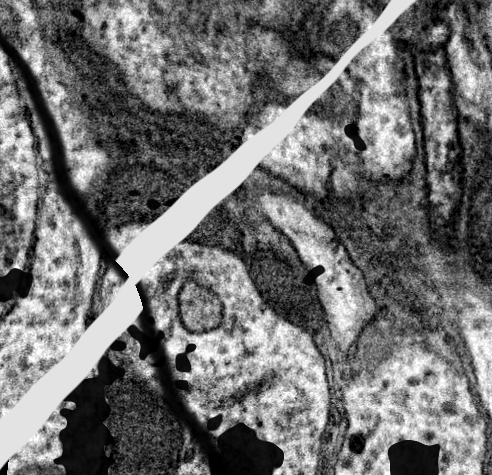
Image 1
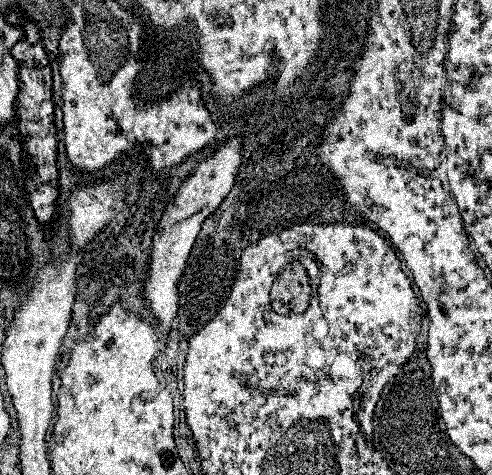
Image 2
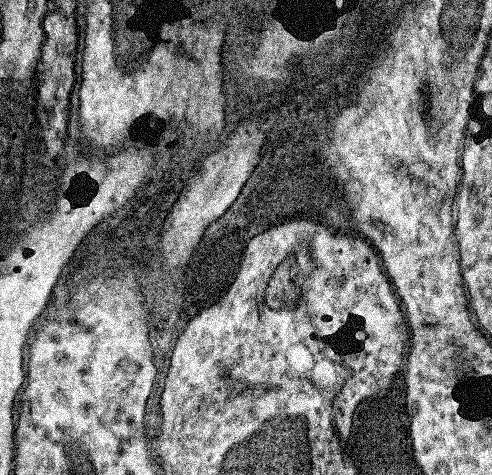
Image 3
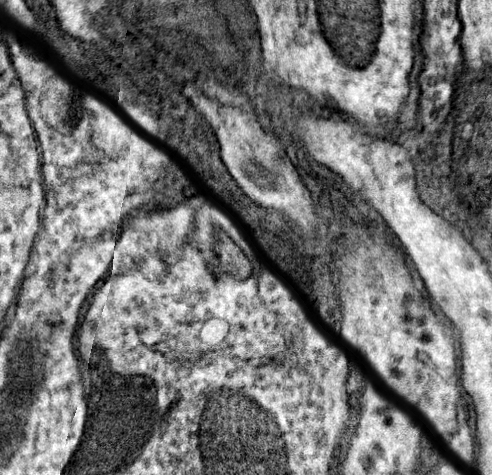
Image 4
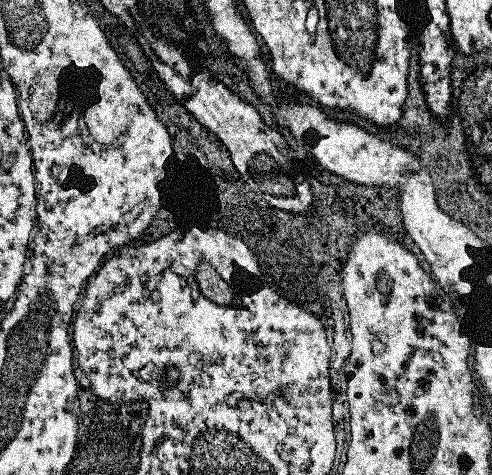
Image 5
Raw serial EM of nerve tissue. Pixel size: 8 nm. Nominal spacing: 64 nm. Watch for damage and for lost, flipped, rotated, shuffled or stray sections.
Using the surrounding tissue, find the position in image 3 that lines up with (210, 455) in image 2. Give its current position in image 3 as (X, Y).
(173, 437)

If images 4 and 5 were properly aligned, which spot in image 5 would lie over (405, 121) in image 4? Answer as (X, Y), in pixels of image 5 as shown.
(414, 127)

